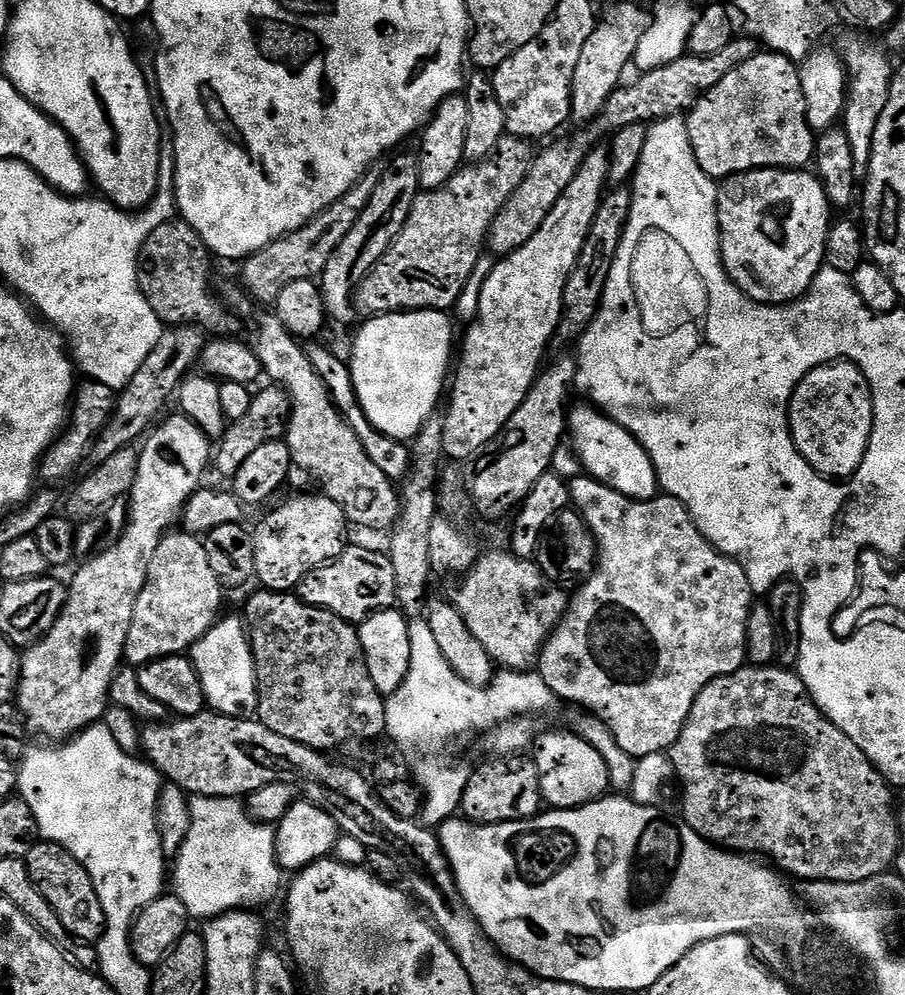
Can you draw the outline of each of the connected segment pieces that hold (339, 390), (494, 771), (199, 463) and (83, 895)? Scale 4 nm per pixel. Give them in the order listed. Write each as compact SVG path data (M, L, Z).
M318 340L307 341L303 345L304 352L311 364L314 365L315 372L319 374L322 382L328 387L328 393L332 396L334 406L342 413L345 422L350 426L350 430L354 430L354 434L358 434L358 442L362 442L362 450L366 450L366 454L378 465L378 470L382 470L382 474L389 476L392 481L399 481L401 479L400 468L408 470L413 467L413 449L405 441L388 437L371 424L359 403L349 365L344 360L340 361L336 355L322 346L320 342Z
M517 754L503 758L492 758L489 761L489 764L482 765L477 772L473 771L468 777L468 785L460 803L463 815L475 824L501 824L515 820L530 820L534 816L539 816L544 804L544 795L540 789L535 759L524 754Z
M183 414L175 415L168 421L165 419L143 441L144 448L139 449L138 474L130 493L128 525L124 533L116 544L83 561L85 564L77 570L72 584L67 585L68 601L64 603L60 617L37 644L31 645L23 653L18 681L18 707L24 715L25 725L35 735L37 732L40 736L49 736L52 739L49 741L67 741L83 732L85 728L103 721L104 712L110 705L112 680L116 677L116 671L125 663L126 638L130 634L130 622L134 618L138 594L142 594L142 586L146 586L150 562L154 562L154 554L161 540L173 527L171 524L175 520L177 523L188 499L201 487L200 479L203 478L204 471L210 468L214 448L208 436L193 420L187 420Z
M38 842L28 852L26 863L34 886L42 898L50 902L62 926L66 926L66 930L77 940L95 945L104 932L106 914L102 910L102 902L98 902L98 890L94 890L94 882L78 858L71 856L60 844Z

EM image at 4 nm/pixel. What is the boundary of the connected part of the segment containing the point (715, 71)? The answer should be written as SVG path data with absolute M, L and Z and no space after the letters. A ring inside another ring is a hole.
M734 38L723 50L717 50L714 54L705 56L694 56L685 54L674 62L666 66L649 68L632 85L617 88L614 94L602 106L602 110L593 120L587 121L583 125L581 132L576 132L573 136L568 136L565 140L560 140L557 144L552 144L544 153L537 155L532 161L530 170L526 178L522 178L522 186L510 194L506 206L498 210L494 222L488 231L486 248L493 257L503 258L518 246L526 246L534 234L538 234L538 226L546 222L546 214L554 210L554 202L566 194L566 186L574 182L582 162L589 156L592 149L601 143L600 140L611 137L619 128L625 128L631 124L651 125L657 120L665 120L671 116L684 116L692 111L692 107L705 96L734 66L742 66L750 57L756 55L758 44L752 38Z

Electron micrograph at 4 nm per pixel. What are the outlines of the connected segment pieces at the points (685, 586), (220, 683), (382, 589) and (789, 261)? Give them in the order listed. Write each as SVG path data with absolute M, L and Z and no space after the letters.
M580 474L576 481L573 479L570 487L572 490L571 507L580 513L581 518L588 523L588 529L596 538L598 549L596 573L575 589L576 596L574 592L563 620L556 631L548 637L548 641L544 643L540 651L538 671L546 682L546 686L550 686L550 690L556 695L557 701L569 700L572 704L581 704L584 710L589 710L603 720L614 734L618 746L622 746L622 750L626 750L626 754L637 758L659 756L667 753L671 749L672 743L680 737L690 718L690 710L694 706L698 694L702 694L702 690L707 684L714 682L719 676L732 676L739 668L745 667L748 660L746 626L748 625L748 615L752 613L754 593L746 578L746 570L742 570L742 566L737 560L732 560L716 551L713 544L700 533L694 518L682 501L675 500L667 494L657 494L653 500L631 501L620 492L608 488L587 474Z
M239 615L217 619L212 628L190 649L190 659L202 682L204 699L211 711L235 720L250 720L260 707L256 663L245 621Z
M345 547L337 560L306 574L306 578L302 578L302 582L296 585L295 595L310 606L330 610L349 624L363 624L367 616L391 609L396 604L392 558L383 551L380 552L375 552L372 548Z
M759 168L739 172L719 185L716 197L720 256L732 281L759 304L790 304L806 296L825 263L824 247L830 223L830 205L819 176L794 168Z

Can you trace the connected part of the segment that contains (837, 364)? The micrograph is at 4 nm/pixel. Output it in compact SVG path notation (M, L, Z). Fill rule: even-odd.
M835 360L834 363L819 361L800 376L794 385L793 393L789 393L790 428L788 432L794 434L794 444L800 450L804 450L804 454L810 458L814 466L818 466L820 470L826 470L826 478L830 478L832 482L834 480L852 482L858 475L861 455L866 450L873 449L874 416L871 384L871 377L868 377L862 367L856 363L849 360Z

